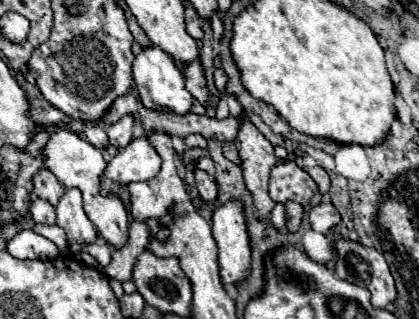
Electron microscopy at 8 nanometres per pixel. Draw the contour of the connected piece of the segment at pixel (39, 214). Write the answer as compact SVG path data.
M34 198L30 200L30 214L34 222L44 222L44 224L56 224L56 214L54 214L54 206L48 204L42 198Z

